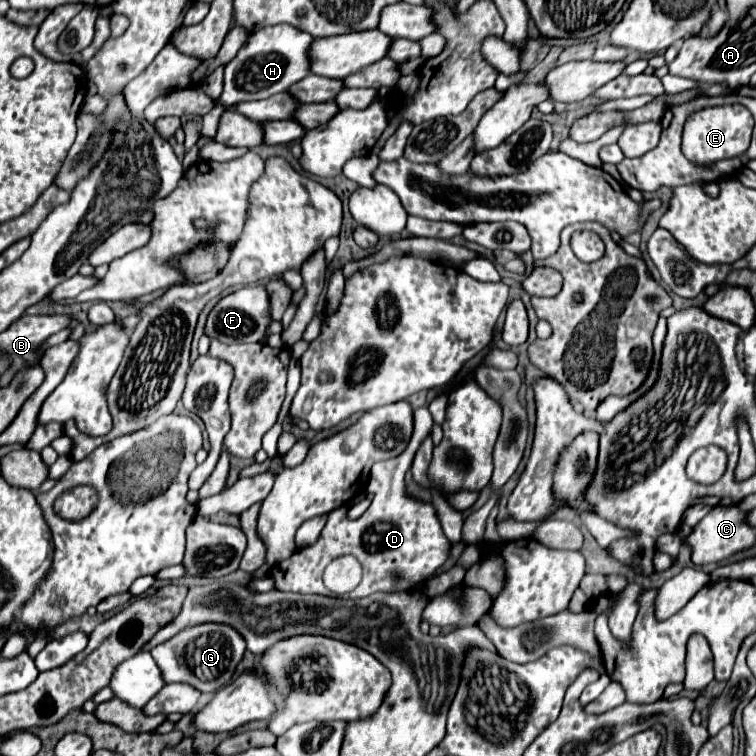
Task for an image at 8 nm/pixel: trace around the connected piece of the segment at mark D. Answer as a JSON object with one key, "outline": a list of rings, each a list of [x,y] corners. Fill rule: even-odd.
{"outline":[[[415,408],[415,428],[411,434],[411,444],[407,444],[407,448],[399,456],[375,462],[371,468],[369,481],[367,480],[365,485],[365,490],[371,491],[374,495],[369,510],[357,520],[347,520],[347,508],[337,508],[329,514],[329,520],[315,544],[295,550],[291,558],[273,568],[275,578],[283,578],[283,572],[287,572],[287,590],[301,590],[301,594],[333,596],[333,592],[325,588],[321,574],[333,558],[345,554],[355,556],[361,562],[365,574],[361,584],[353,592],[349,592],[347,598],[365,598],[373,592],[409,590],[415,584],[421,584],[433,576],[433,572],[445,562],[449,554],[449,540],[441,530],[433,506],[429,502],[411,498],[403,482],[405,472],[411,468],[413,456],[423,438],[431,432],[431,426],[433,418],[429,408]]]}

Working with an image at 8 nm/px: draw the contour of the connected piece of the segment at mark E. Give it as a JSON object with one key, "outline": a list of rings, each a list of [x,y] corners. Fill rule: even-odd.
{"outline":[[[701,96],[699,98],[717,98],[717,106],[713,108],[703,108],[699,112],[693,112],[687,122],[685,122],[685,132],[683,132],[683,154],[689,162],[697,166],[711,166],[717,160],[727,160],[727,158],[739,158],[743,152],[747,152],[749,142],[751,142],[751,132],[753,132],[753,116],[743,108],[741,104],[735,106],[718,106],[727,104],[725,96]]]}

